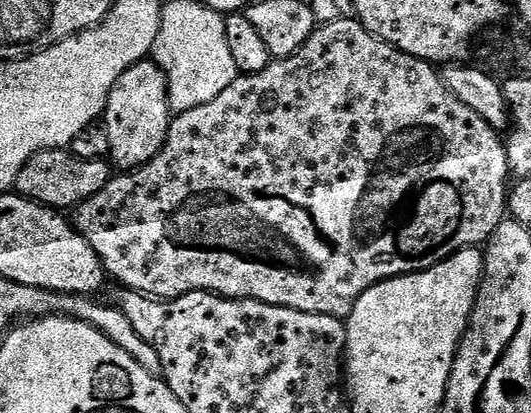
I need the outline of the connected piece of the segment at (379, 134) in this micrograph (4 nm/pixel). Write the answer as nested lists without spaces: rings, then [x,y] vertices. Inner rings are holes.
[[[342,18],[330,24],[320,25],[314,31],[313,37],[295,55],[274,59],[258,72],[238,75],[237,79],[231,82],[231,86],[227,86],[227,90],[223,90],[223,94],[219,94],[219,98],[215,98],[203,106],[195,106],[195,110],[176,113],[170,119],[165,145],[161,147],[157,157],[150,164],[144,164],[141,168],[125,170],[117,174],[121,176],[114,175],[107,186],[103,190],[99,190],[99,194],[95,194],[95,198],[87,198],[87,202],[83,202],[75,209],[75,227],[83,234],[83,238],[87,238],[87,242],[91,242],[95,254],[99,254],[108,275],[112,279],[114,276],[121,288],[130,288],[131,291],[141,292],[144,296],[152,296],[159,300],[174,300],[183,294],[191,294],[192,292],[213,292],[216,296],[229,296],[232,300],[258,300],[271,306],[310,312],[316,316],[347,318],[352,314],[357,299],[371,286],[384,280],[394,280],[397,276],[409,276],[412,272],[422,272],[428,268],[434,268],[436,264],[451,258],[456,252],[462,252],[464,248],[476,248],[491,239],[502,220],[506,219],[507,201],[511,191],[509,149],[501,135],[502,133],[498,129],[492,128],[475,110],[471,110],[470,106],[464,105],[455,96],[442,80],[442,73],[434,65],[425,60],[416,60],[415,57],[400,52],[395,46],[373,36],[361,25],[360,20]]]

